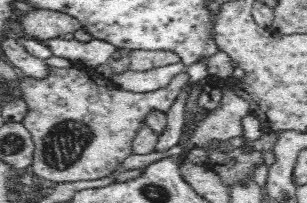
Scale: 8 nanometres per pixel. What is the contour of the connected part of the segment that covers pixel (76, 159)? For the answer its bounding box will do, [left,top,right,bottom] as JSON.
[17,62,188,184]

